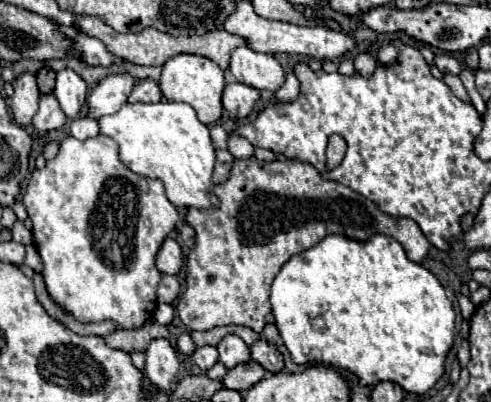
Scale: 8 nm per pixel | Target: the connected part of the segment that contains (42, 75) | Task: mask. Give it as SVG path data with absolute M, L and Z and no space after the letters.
M40 69L36 73L36 83L38 83L38 89L40 89L42 95L52 93L52 89L54 89L54 77L56 77L56 73L52 69Z

